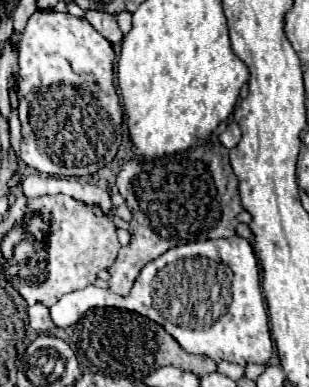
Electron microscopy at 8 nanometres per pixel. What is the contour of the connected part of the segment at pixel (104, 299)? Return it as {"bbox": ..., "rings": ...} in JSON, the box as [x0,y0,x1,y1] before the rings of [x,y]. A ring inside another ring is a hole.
{"bbox":[49,235,273,367],"rings":[[[239,235],[173,247],[141,269],[127,297],[89,285],[81,291],[63,295],[49,307],[49,315],[55,327],[65,329],[77,323],[93,307],[135,311],[161,325],[187,353],[205,355],[217,363],[229,361],[245,367],[249,363],[267,363],[273,353],[257,259],[249,241]],[[215,247],[223,265],[215,265]]]}

